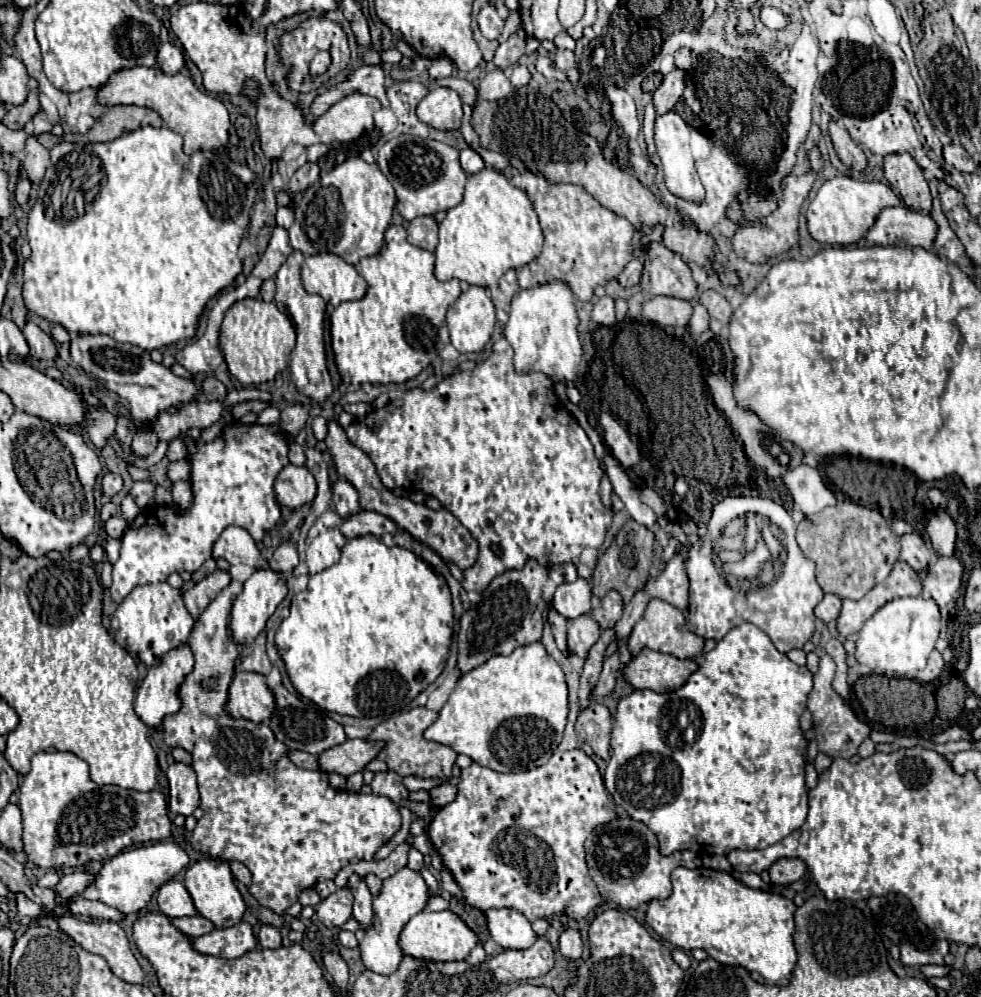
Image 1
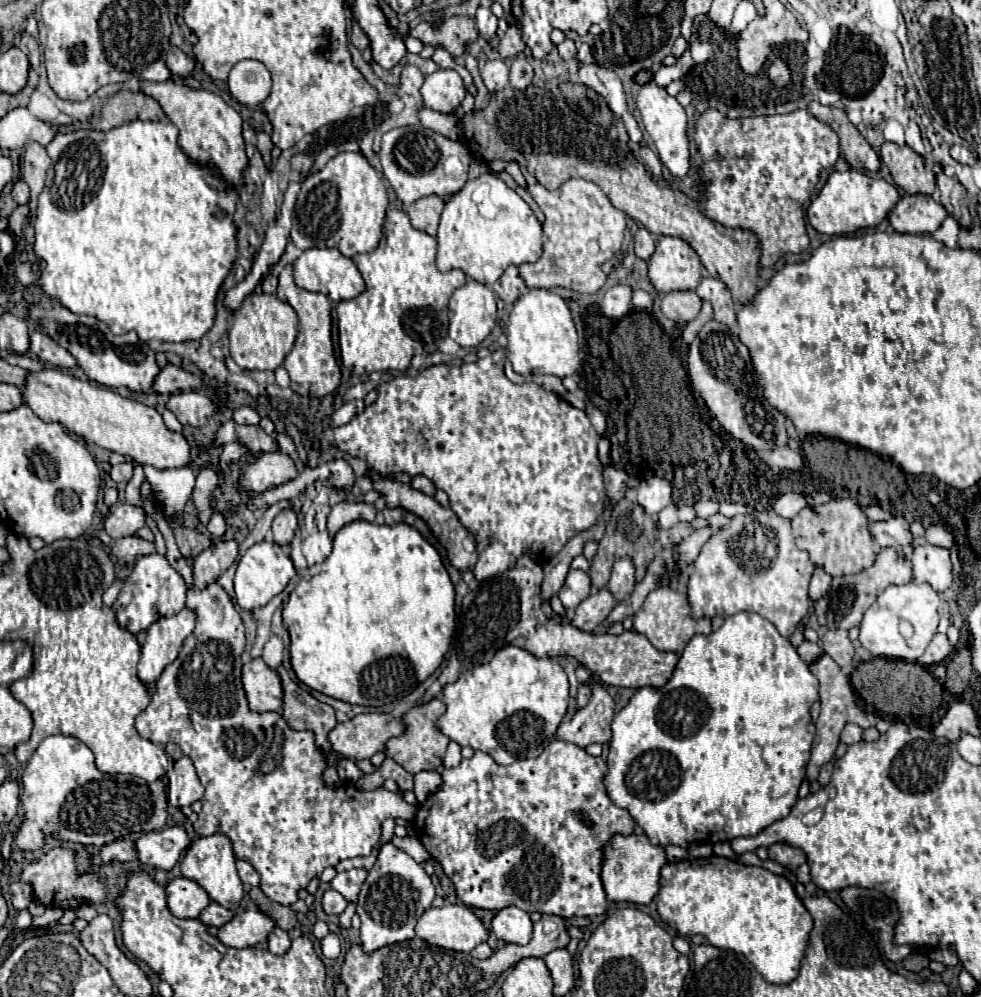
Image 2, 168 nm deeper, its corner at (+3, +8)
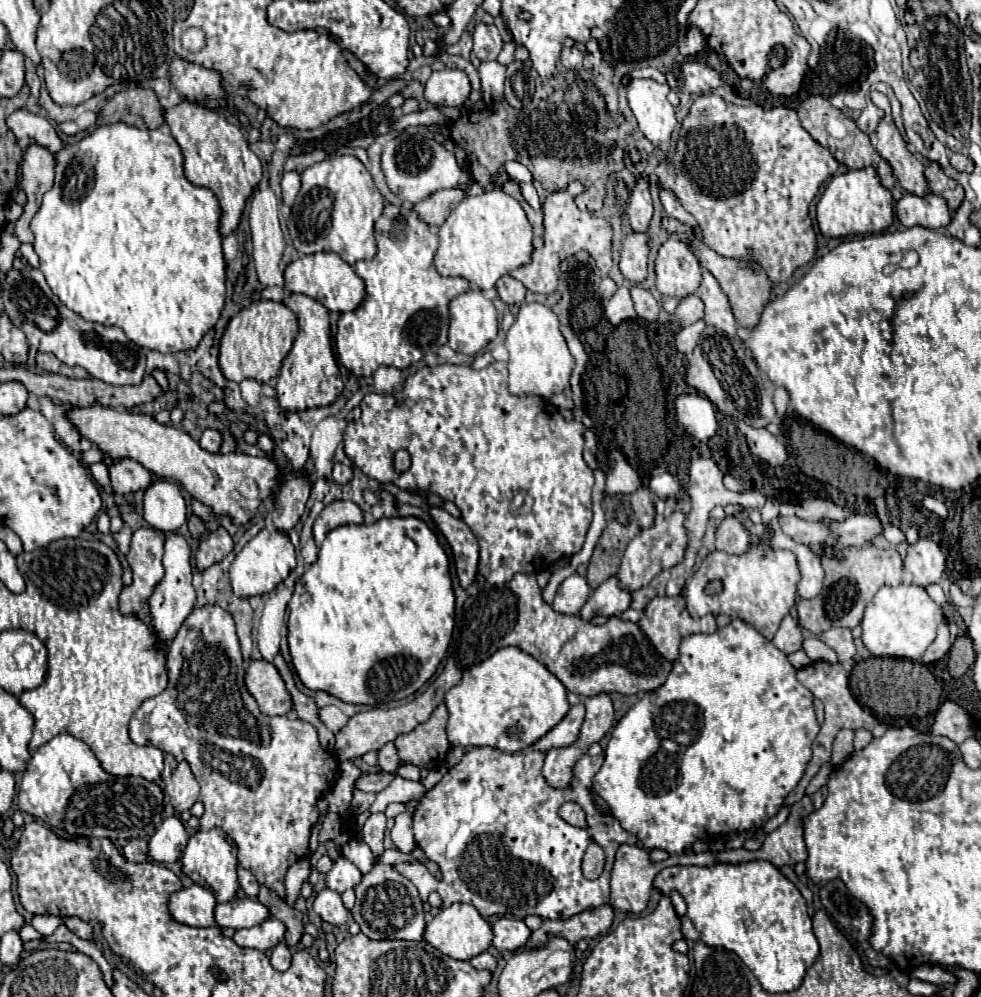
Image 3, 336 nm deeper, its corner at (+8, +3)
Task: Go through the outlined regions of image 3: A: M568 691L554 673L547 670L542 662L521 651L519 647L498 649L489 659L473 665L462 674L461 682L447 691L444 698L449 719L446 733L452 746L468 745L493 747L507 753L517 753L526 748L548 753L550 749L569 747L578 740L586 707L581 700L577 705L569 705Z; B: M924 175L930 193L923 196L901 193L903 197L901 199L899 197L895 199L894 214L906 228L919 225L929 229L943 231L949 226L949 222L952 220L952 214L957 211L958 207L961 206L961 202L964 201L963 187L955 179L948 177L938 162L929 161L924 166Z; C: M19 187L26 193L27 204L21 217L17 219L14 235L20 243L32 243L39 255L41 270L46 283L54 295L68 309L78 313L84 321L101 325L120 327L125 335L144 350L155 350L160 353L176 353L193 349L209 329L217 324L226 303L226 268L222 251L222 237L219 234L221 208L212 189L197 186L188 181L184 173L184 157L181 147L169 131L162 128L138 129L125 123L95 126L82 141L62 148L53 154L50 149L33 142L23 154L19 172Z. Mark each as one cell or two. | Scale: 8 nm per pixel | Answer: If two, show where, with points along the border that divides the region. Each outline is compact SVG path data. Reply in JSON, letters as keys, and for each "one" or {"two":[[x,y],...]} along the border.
{"A":{"two":[[570,706],[566,713],[530,747]]},"B":{"two":[[930,192],[938,194],[946,202],[952,213]]},"C":{"two":[[55,154],[52,186],[42,195],[40,206],[30,220],[32,243]]}}

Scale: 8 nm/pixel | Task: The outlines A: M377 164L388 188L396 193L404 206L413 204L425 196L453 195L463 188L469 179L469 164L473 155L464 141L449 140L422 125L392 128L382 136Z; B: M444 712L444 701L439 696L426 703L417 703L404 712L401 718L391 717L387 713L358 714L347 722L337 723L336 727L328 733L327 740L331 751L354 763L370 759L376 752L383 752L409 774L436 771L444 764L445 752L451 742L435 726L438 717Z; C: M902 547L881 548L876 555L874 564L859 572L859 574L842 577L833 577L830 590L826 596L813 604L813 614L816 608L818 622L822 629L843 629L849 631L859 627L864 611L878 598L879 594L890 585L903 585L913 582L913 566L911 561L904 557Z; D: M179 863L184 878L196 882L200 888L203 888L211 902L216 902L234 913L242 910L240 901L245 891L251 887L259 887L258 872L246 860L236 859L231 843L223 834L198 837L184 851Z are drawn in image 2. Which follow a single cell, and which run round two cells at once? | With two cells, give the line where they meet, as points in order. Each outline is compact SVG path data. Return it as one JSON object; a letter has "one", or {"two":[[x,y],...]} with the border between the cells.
{"A":"one","B":{"two":[[401,718],[403,731],[400,735],[393,736],[384,745],[383,751]]},"C":"one","D":{"two":[[236,859],[234,862],[236,870],[242,885],[246,889]]}}

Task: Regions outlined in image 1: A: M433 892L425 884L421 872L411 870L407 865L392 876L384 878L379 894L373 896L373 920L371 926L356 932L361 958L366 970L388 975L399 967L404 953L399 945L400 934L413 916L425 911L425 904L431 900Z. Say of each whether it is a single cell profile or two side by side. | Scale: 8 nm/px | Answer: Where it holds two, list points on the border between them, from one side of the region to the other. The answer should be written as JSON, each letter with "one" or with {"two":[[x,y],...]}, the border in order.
{"A":"one"}

